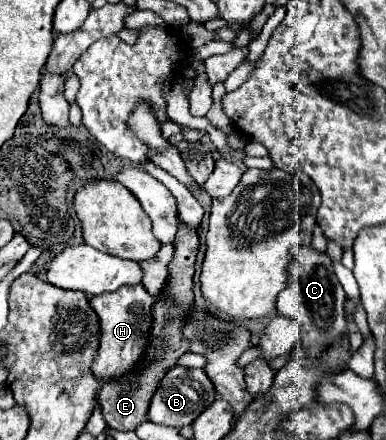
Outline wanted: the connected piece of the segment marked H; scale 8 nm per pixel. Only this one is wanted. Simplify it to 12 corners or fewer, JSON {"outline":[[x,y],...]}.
{"outline":[[142,284],[90,298],[102,326],[92,372],[142,358],[152,296]]}

